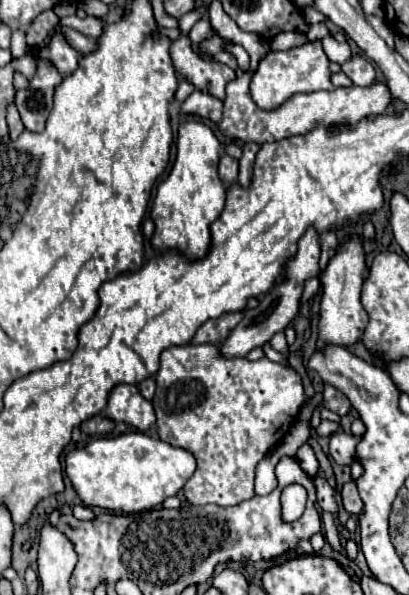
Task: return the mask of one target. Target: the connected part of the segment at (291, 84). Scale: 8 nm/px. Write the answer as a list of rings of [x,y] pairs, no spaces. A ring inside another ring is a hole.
[[[307,42],[303,46],[285,50],[285,52],[269,52],[255,70],[251,78],[251,98],[261,110],[277,110],[281,104],[285,104],[293,94],[303,92],[317,92],[317,90],[333,90],[335,86],[329,80],[329,60],[325,52],[321,50],[321,42]]]

